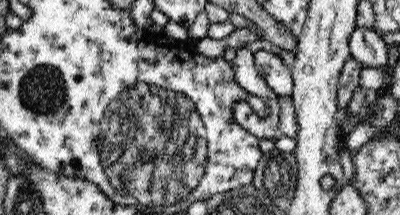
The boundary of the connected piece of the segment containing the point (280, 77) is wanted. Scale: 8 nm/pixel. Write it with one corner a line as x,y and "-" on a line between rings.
260,49
254,53
255,68
259,71
259,74
267,81
267,84
275,91
277,96
292,96
292,90
294,87
292,81
291,67
285,65
281,59
274,53

